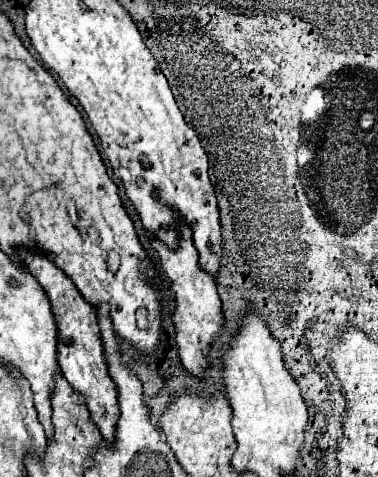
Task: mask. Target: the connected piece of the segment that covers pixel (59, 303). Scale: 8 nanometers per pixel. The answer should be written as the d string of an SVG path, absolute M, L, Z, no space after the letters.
M22 249L20 253L22 253L20 257L24 259L26 267L38 279L38 283L44 287L44 291L50 299L52 313L58 323L58 363L60 363L62 375L78 393L84 395L92 421L100 429L104 441L108 445L112 445L118 415L120 415L118 389L116 389L116 383L112 383L112 377L108 373L108 363L104 357L104 345L102 345L102 337L100 337L96 309L80 295L80 291L68 279L68 275L64 275L64 271L60 271L50 259L46 259L38 253L32 253L28 249L26 251Z

